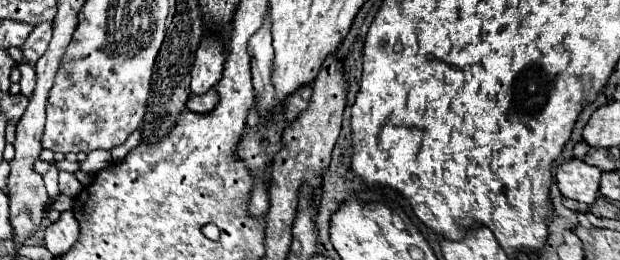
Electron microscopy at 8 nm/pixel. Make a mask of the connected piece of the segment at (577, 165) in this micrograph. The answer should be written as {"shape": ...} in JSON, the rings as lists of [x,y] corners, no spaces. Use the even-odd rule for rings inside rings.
{"shape":[[[570,159],[558,167],[556,181],[564,197],[592,205],[598,197],[600,175],[602,171],[598,167],[592,167],[580,159]]]}

